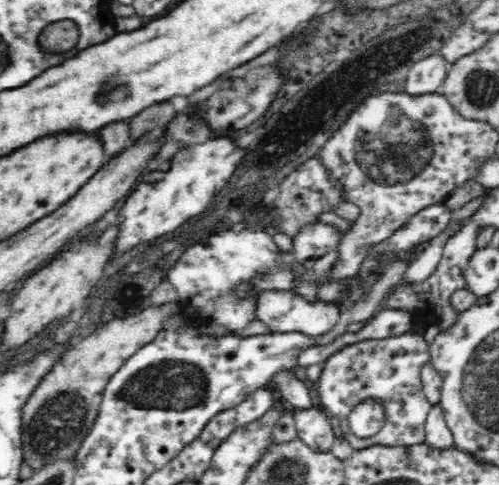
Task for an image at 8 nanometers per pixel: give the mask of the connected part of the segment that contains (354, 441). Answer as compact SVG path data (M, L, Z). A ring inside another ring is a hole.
M405 332L385 339L363 340L338 350L329 357L317 380L316 387L321 404L331 415L339 418L342 435L353 449L377 445L417 445L426 438L425 423L432 405L423 391L421 367L431 363L430 342L417 332ZM376 397L384 409L383 427L367 439L357 437L348 424L355 405Z

